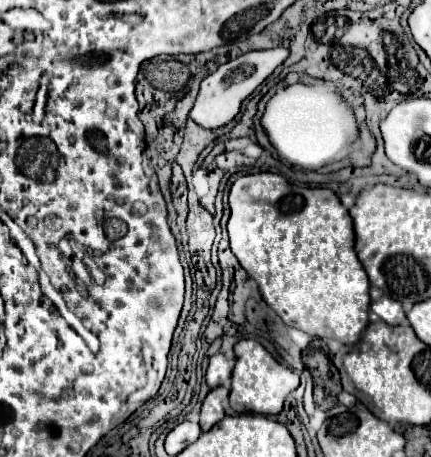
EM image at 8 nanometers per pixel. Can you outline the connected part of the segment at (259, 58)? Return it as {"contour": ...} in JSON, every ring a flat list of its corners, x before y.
{"contour":[[274,47,274,49,262,49,262,51,248,51,224,65,220,65,212,75,208,75,202,85,200,93,196,97,196,103,190,111,190,117,206,129,218,129,226,123,230,123,238,111,242,101,278,67,286,61,288,49,286,47]]}

